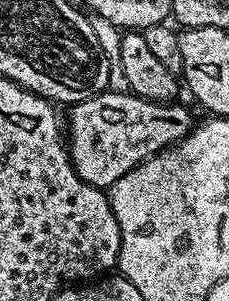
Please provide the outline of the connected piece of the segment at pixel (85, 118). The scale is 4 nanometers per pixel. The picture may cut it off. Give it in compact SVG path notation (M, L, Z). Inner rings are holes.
M110 89L82 102L72 103L68 107L69 118L67 114L67 145L75 172L87 184L108 188L114 186L123 176L127 176L127 172L134 170L139 163L168 150L170 146L176 146L182 138L189 135L195 125L192 112L185 106L177 105L149 102L138 94Z

